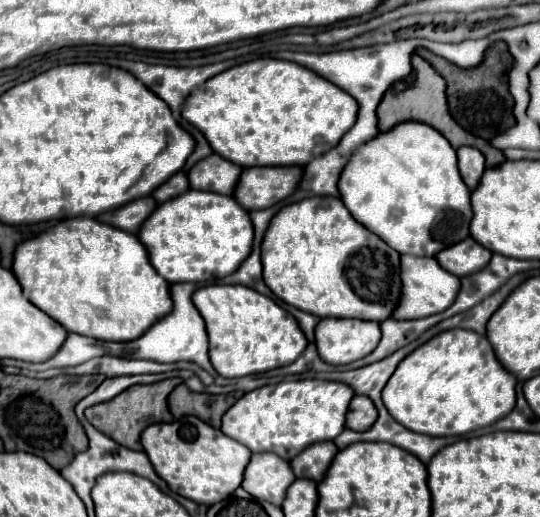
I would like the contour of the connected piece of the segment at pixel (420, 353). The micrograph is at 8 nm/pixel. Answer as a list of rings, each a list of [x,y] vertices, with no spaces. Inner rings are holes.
[[[464,328],[436,334],[410,352],[382,390],[390,416],[408,430],[430,436],[460,436],[494,424],[516,404],[516,378],[502,368],[486,336]]]

